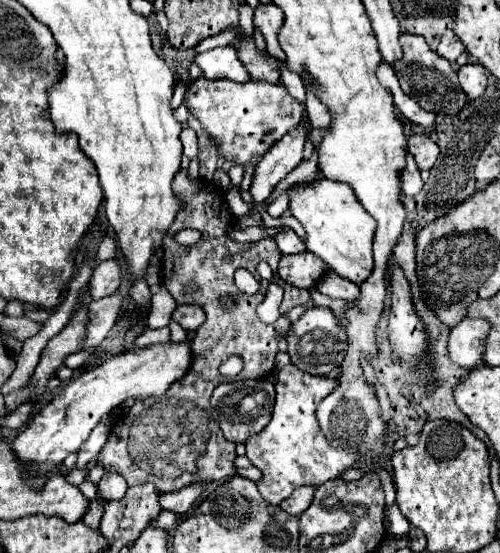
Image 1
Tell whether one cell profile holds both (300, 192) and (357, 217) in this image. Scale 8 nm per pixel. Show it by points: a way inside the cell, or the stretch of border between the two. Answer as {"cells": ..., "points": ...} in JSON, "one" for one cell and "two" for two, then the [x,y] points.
{"cells":"one","points":[[326,216]]}

